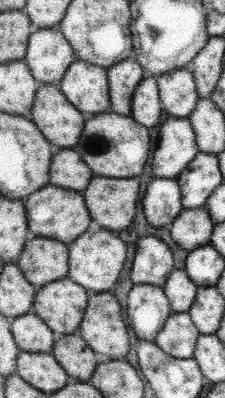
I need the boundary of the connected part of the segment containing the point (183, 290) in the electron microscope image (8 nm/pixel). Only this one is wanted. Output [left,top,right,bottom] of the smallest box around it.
[161,269,197,312]

